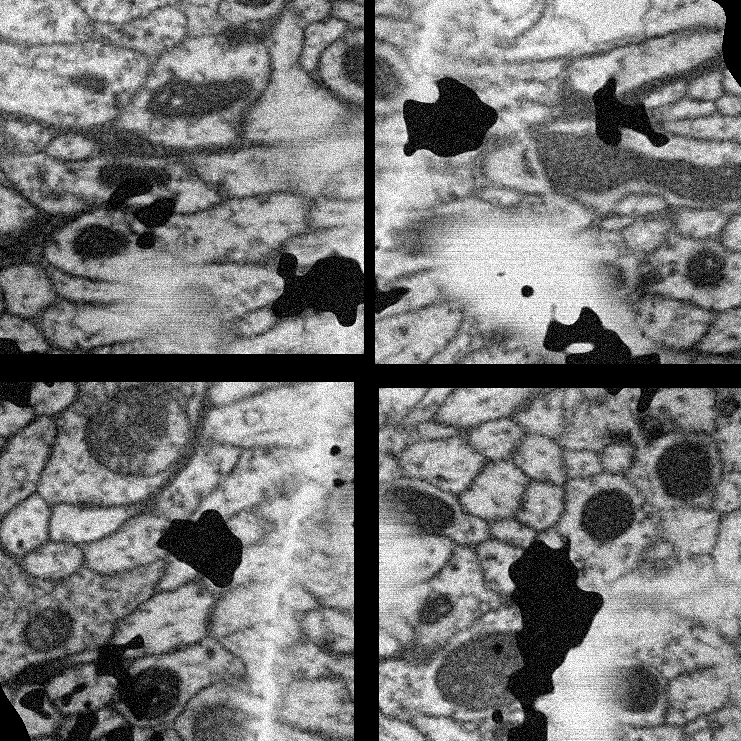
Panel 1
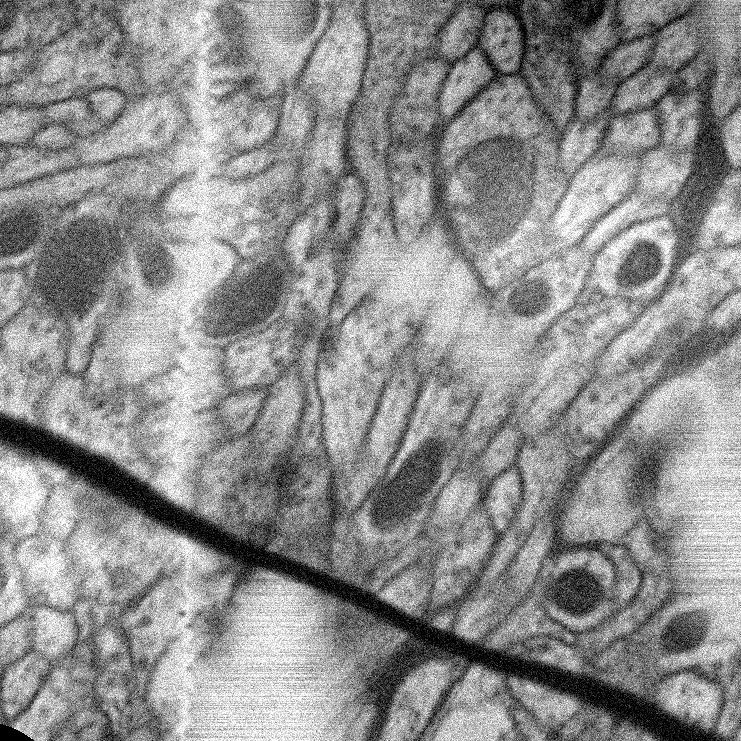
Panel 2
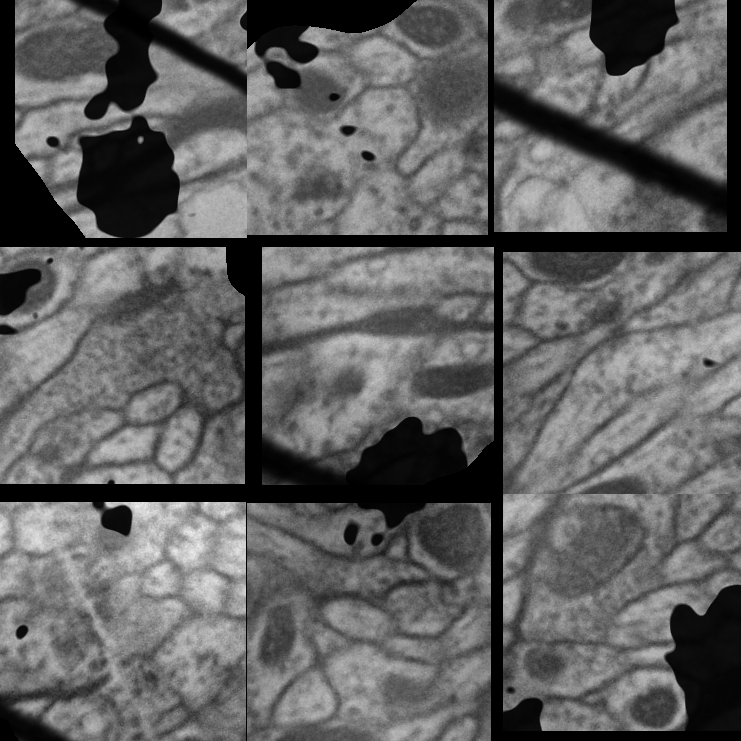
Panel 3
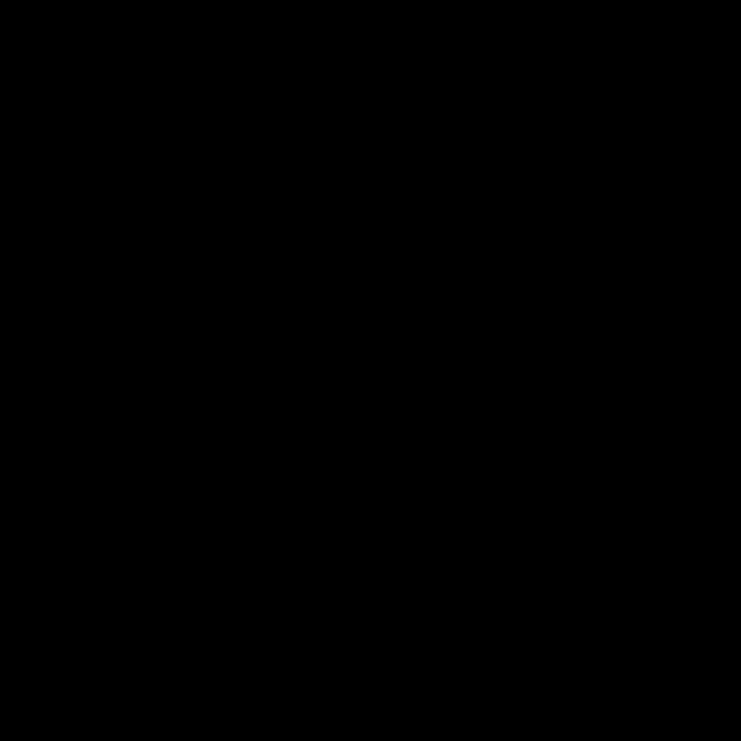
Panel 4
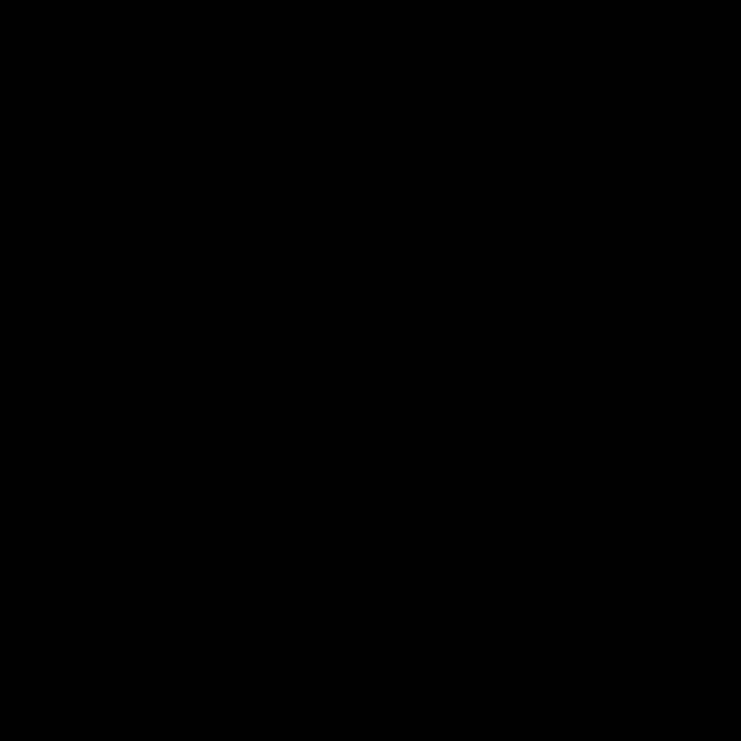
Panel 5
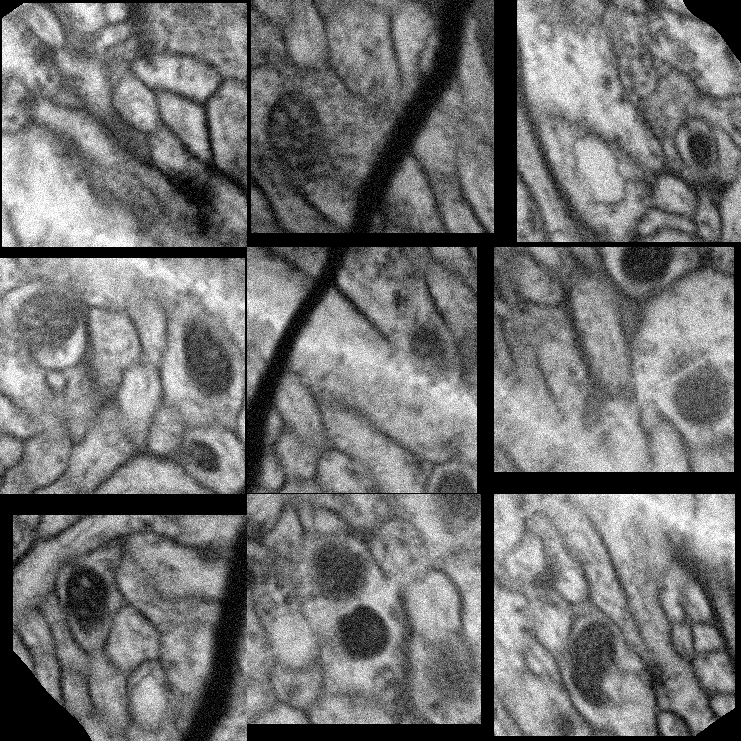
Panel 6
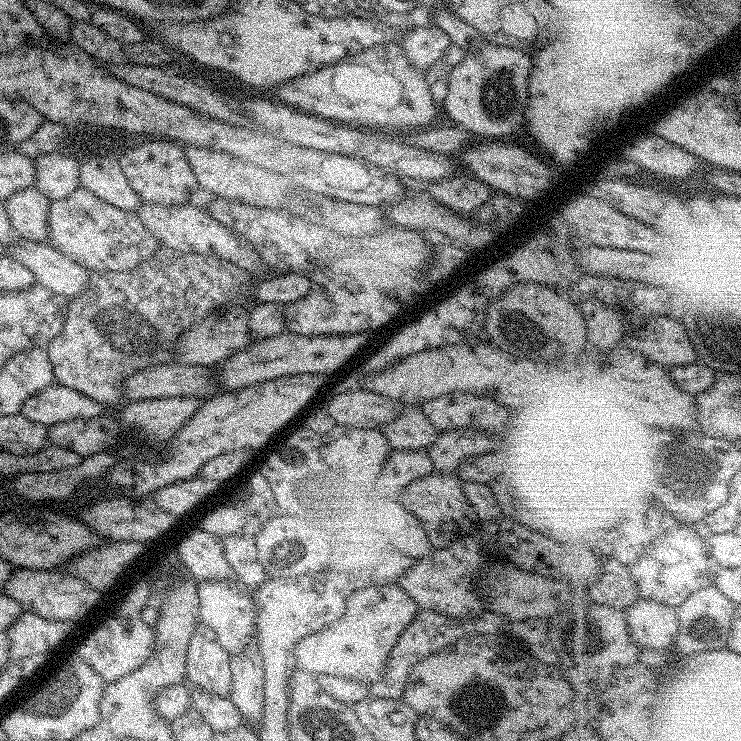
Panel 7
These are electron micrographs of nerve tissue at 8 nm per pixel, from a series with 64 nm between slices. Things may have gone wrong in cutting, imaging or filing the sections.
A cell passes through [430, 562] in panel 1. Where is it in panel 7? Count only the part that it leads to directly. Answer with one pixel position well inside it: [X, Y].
[287, 547]

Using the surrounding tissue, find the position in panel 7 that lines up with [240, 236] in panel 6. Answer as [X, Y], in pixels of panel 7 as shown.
[192, 424]

